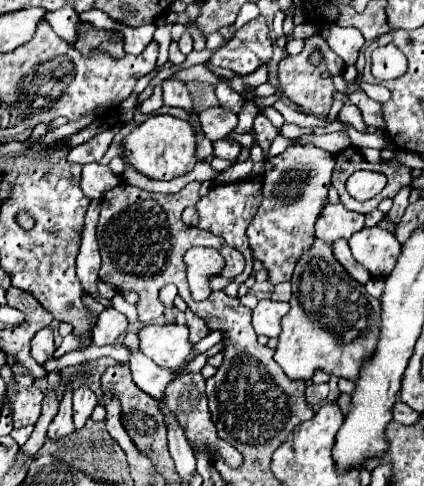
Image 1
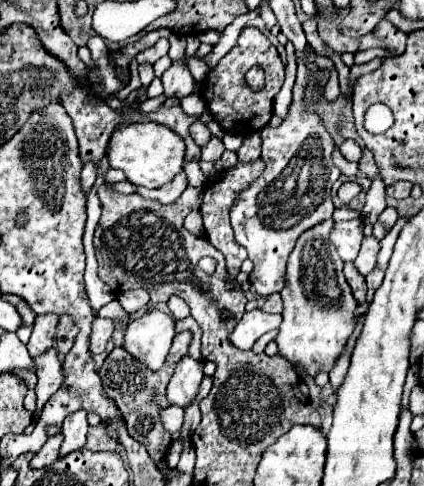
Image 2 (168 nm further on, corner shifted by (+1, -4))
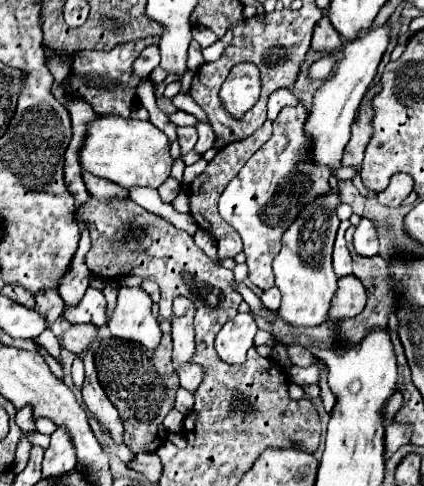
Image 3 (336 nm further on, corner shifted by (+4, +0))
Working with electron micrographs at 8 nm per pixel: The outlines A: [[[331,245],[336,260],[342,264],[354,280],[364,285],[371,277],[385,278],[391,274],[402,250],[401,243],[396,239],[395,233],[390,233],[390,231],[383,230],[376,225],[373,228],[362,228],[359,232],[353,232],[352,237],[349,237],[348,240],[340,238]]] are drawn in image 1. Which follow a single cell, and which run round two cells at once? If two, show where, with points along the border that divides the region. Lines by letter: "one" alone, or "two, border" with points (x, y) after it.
A: two, border (348, 240), (348, 247), (352, 257), (371, 276)

